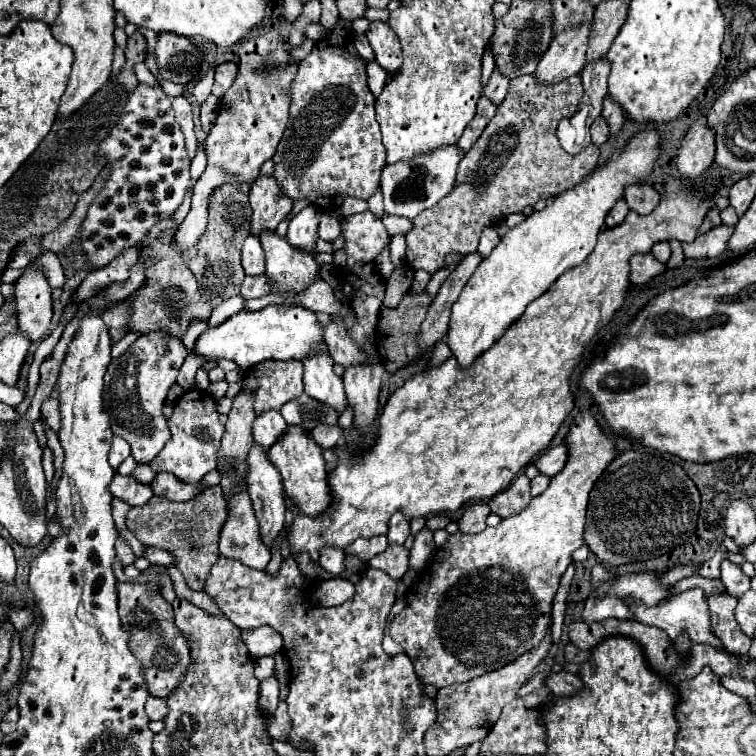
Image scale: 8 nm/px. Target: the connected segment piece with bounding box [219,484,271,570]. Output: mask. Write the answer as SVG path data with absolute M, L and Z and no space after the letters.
M239 484L239 492L229 496L229 516L221 530L219 552L255 570L265 570L271 560L271 550L259 536L257 516L247 486L243 484Z

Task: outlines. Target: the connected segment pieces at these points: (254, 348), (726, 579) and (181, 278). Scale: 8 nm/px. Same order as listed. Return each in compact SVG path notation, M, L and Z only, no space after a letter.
M265 306L261 310L241 310L221 322L215 328L207 328L197 340L193 354L201 356L205 360L233 360L241 368L255 366L263 360L289 360L297 358L301 360L305 354L309 354L315 344L323 340L321 326L317 324L317 318L313 312L301 306Z
M731 560L721 562L721 582L727 588L727 594L733 598L739 598L741 594L745 594L751 588L749 576L745 576L741 566Z
M171 218L161 220L159 224L155 224L155 228L151 228L151 232L147 234L147 240L143 242L143 246L151 246L151 250L145 258L145 262L147 262L145 286L135 294L135 300L131 300L131 304L127 300L117 302L111 308L111 312L107 312L107 316L103 316L103 320L107 320L107 326L111 328L111 336L115 342L121 340L131 330L139 330L143 334L147 334L151 330L169 330L173 336L181 338L191 320L209 318L213 308L201 298L195 276L189 272L183 258L173 248L169 248L175 228L177 226L171 222Z

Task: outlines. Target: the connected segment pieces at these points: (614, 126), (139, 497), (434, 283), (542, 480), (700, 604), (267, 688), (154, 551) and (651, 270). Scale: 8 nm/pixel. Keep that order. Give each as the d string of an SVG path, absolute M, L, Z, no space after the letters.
M609 94L603 98L603 118L607 118L607 122L611 126L611 138L613 138L623 128L625 114L623 114L621 106L615 100L611 100Z
M117 474L113 478L113 482L109 486L109 492L115 498L127 502L129 506L141 506L141 504L145 504L153 496L153 492L151 492L151 488L147 484L129 480L129 476L121 476L121 474Z
M451 264L446 269L442 269L437 271L435 274L432 275L428 285L426 286L425 290L430 296L435 297L441 284L445 281L445 279L454 271L456 268L456 264Z
M543 474L535 476L535 478L531 480L531 496L543 494L545 488L547 488L547 484L549 484L549 480L551 480L551 478L547 478L547 476L543 476Z
M693 588L693 590L681 592L681 594L677 594L677 596L665 598L665 600L661 600L657 606L651 606L651 608L647 608L647 606L643 604L643 600L639 600L639 598L635 598L635 596L627 596L625 602L631 604L633 620L643 622L643 624L649 624L649 626L657 626L657 628L665 630L671 640L677 638L681 632L687 632L689 638L691 638L691 642L703 642L703 644L711 644L711 646L715 646L715 648L723 648L723 646L719 644L719 640L715 638L715 634L711 632L711 628L709 628L709 608L707 608L705 594L703 594L701 588Z
M269 678L265 682L261 682L259 688L259 706L263 708L263 712L273 714L279 702L279 682L277 678Z
M145 548L145 554L143 554L149 562L155 562L155 564L165 564L165 566L169 566L171 562L173 562L173 556L171 554L167 554L167 552L163 552L163 550L159 550L159 548Z
M651 252L633 254L629 260L629 266L631 266L631 278L629 280L633 284L645 284L647 280L651 280L653 276L657 276L665 270L665 264L657 262Z

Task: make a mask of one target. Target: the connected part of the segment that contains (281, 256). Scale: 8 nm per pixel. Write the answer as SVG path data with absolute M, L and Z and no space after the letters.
M263 230L259 240L265 250L267 276L275 284L275 292L303 292L317 278L319 266L313 256L291 246L283 236Z

